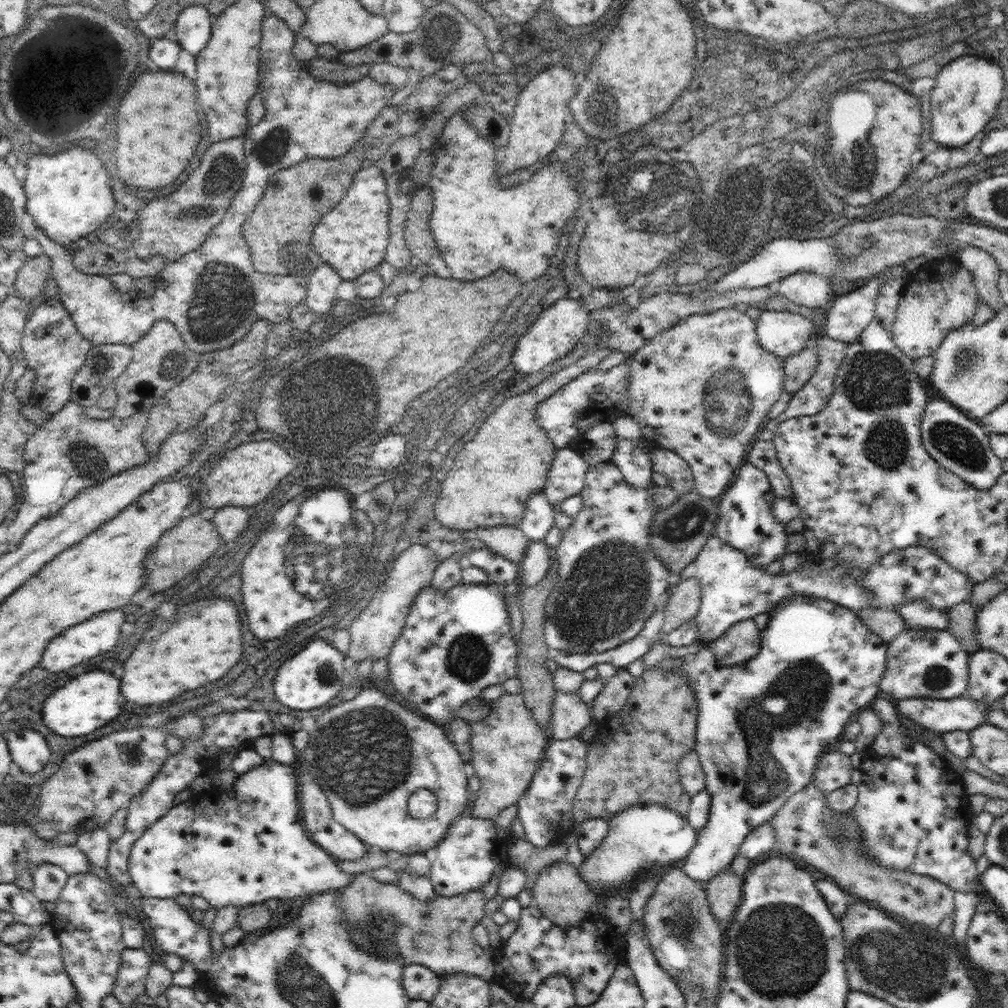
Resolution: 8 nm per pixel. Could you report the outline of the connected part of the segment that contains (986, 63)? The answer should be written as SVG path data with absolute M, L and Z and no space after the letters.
M963 56L950 61L937 74L936 88L930 96L932 138L949 149L968 144L996 115L1002 88L1002 68L996 62L982 56Z

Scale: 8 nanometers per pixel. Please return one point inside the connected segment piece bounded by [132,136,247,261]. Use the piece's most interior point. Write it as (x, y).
(177, 223)

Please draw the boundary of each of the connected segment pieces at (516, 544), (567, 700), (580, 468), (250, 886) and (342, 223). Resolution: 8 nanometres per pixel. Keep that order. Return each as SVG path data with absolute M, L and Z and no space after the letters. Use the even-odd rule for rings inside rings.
M493 526L492 528L477 528L477 538L494 552L505 556L516 565L524 558L529 538L515 526Z
M559 692L554 698L550 737L553 740L566 740L580 737L586 726L591 724L591 708L576 694Z
M567 446L557 449L543 488L548 503L552 506L561 505L564 500L580 494L589 467L580 453L568 449Z
M268 759L240 775L232 788L213 787L209 792L173 805L132 846L129 858L132 883L144 897L202 896L217 911L230 905L242 907L270 898L307 898L333 888L342 889L354 874L338 868L334 858L310 839L300 818L296 780L298 776L292 766Z
M379 162L362 168L353 176L352 184L342 197L342 201L326 216L322 216L324 222L318 222L312 236L313 248L319 257L334 267L334 271L343 280L356 280L367 271L375 270L385 258L389 243L389 214L390 202L388 201L385 175L381 171Z

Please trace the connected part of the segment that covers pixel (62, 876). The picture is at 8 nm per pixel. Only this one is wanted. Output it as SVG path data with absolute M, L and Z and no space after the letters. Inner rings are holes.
M52 863L39 864L33 870L32 892L41 900L56 902L68 880L68 873Z

